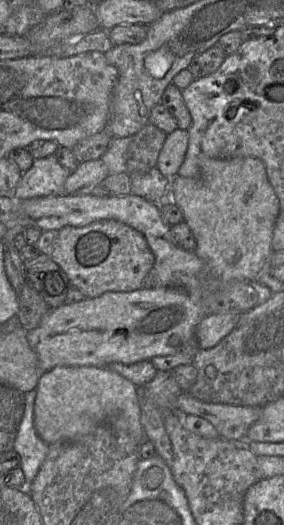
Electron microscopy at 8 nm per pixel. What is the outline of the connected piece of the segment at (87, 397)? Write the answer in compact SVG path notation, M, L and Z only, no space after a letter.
M55 367L41 374L36 392L34 427L48 445L81 439L105 424L127 431L137 444L145 440L138 388L108 367Z

